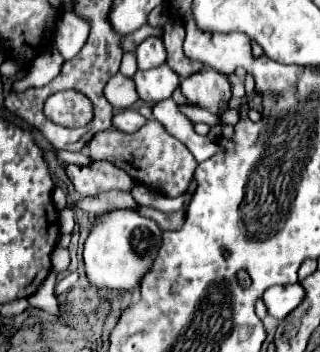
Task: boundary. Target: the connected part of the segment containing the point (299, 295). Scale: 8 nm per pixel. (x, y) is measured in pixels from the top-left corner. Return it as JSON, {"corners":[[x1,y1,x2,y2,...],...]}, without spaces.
{"corners":[[293,283,293,285,275,285,275,287,269,287,263,295,263,301,267,305,267,311,271,317,275,319,285,319,285,315,289,315,301,301,303,301,303,287,301,283]]}

